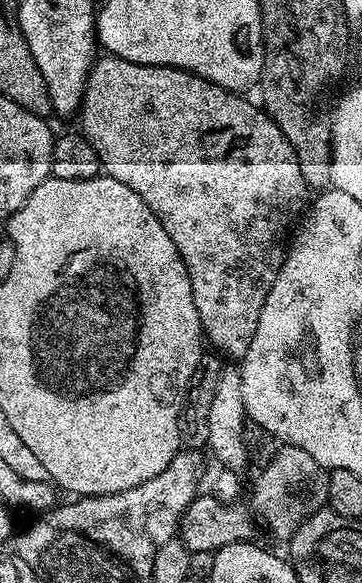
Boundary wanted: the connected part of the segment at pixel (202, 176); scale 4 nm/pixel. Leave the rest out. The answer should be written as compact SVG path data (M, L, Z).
M109 54L103 55L103 57L103 60L102 57L95 59L86 79L86 93L82 95L80 109L81 135L85 136L86 141L92 146L92 150L96 150L101 171L107 176L116 178L116 182L124 182L124 186L128 186L128 190L136 190L136 194L140 194L140 198L144 198L148 210L152 210L152 214L156 214L156 218L160 218L160 226L164 226L164 230L168 230L168 238L172 238L172 242L176 242L176 250L190 275L192 298L196 302L196 310L200 314L202 335L208 341L209 347L211 344L215 348L211 349L223 357L231 356L234 359L231 361L241 361L242 357L246 355L248 346L252 346L252 337L256 334L256 326L260 322L260 310L264 310L268 290L272 290L272 282L276 282L276 274L280 274L280 266L286 257L288 237L308 204L308 196L306 200L308 185L300 168L296 150L292 146L292 142L288 142L288 138L284 138L280 126L276 126L274 119L267 116L255 101L254 105L252 101L245 100L245 95L230 92L227 88L216 86L212 82L200 78L195 72L186 72L182 68L166 68L162 64L156 66L137 64Z

